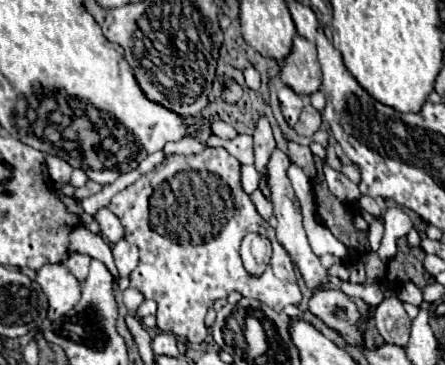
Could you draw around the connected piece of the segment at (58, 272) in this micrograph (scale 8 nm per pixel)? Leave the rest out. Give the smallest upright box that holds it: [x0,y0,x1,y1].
[35,264,81,322]

